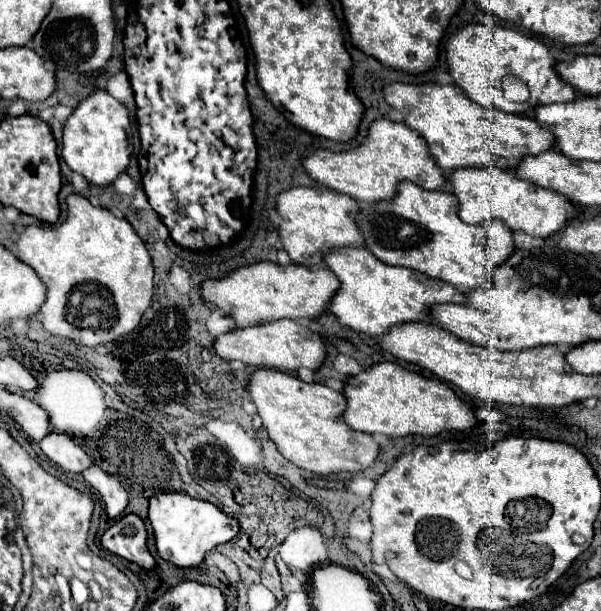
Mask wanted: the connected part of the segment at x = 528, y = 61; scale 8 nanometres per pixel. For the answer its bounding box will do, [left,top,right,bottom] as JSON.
[445,25,575,113]

